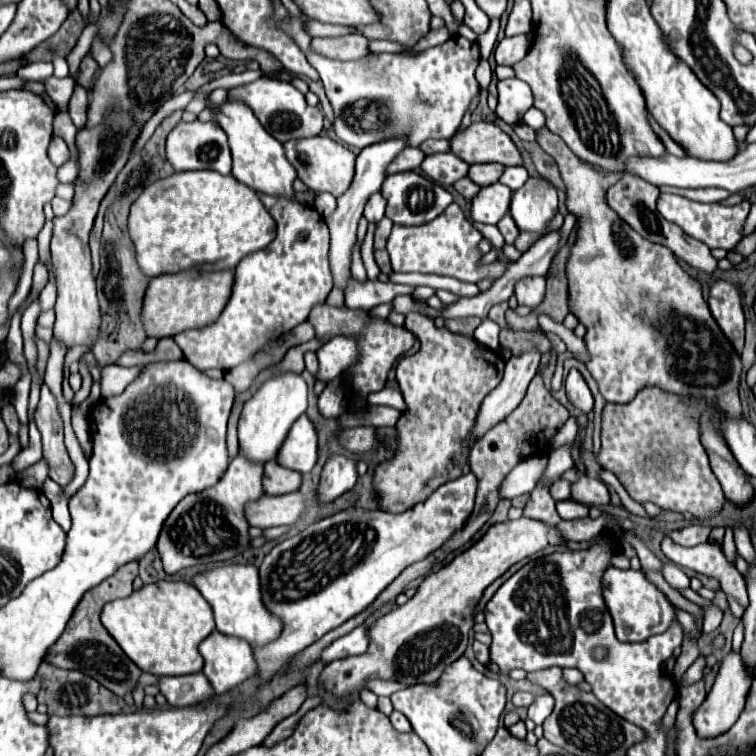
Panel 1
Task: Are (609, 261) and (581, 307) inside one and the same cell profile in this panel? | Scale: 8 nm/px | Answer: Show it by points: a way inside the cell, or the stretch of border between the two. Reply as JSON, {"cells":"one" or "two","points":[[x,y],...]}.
{"cells":"one","points":[[597,280]]}

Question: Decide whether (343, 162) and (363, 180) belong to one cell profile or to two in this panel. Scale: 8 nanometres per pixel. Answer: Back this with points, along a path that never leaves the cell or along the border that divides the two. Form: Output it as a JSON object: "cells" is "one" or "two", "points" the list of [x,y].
{"cells":"two","points":[[337,198],[340,198],[350,188],[350,185],[352,185],[352,181],[354,180],[355,175],[357,153]]}

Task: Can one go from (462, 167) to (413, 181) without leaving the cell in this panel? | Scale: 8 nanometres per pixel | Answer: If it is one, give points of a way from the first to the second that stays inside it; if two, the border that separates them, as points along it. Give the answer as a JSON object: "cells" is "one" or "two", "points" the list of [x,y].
{"cells":"two","points":[[420,170],[426,177],[432,178],[432,181],[437,181],[438,183],[440,183],[440,185],[443,185],[445,186],[445,188],[448,189]]}

